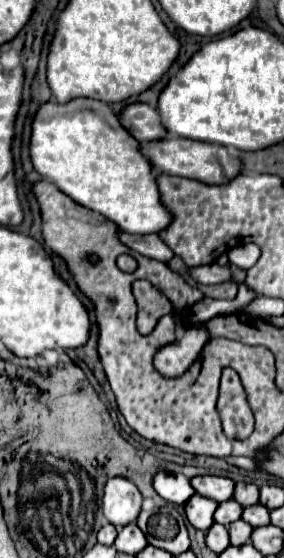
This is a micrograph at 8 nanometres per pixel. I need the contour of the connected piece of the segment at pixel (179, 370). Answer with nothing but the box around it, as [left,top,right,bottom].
[153,328,207,378]

